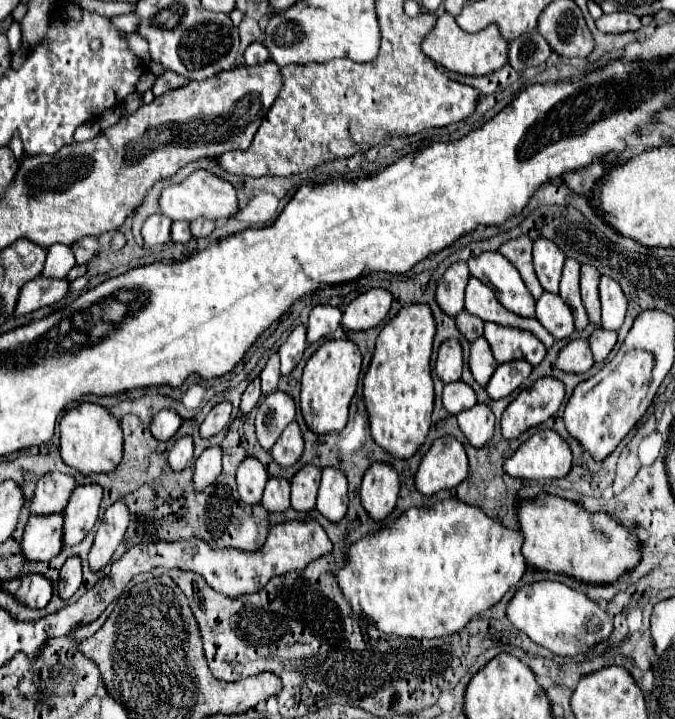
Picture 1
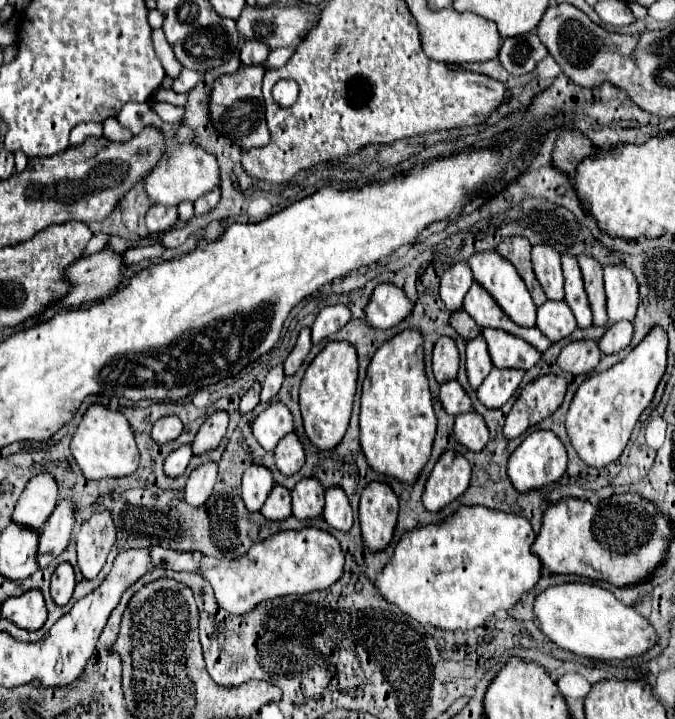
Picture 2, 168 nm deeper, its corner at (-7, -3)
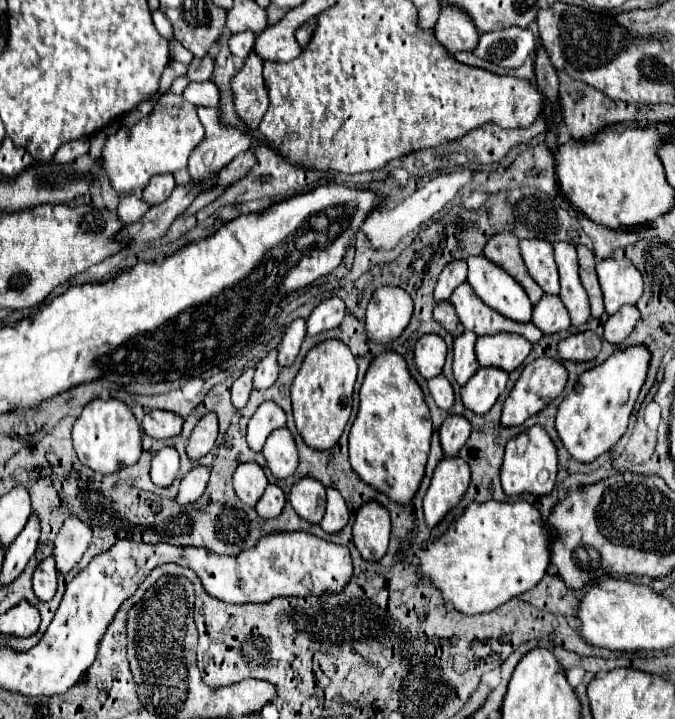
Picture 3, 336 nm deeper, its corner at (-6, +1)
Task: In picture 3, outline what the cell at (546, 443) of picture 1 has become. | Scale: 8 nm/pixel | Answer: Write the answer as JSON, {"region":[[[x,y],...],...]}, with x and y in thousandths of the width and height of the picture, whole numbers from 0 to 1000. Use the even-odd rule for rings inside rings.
{"region":[[[803,592],[782,595],[779,609],[782,612],[776,620],[767,620],[764,609],[753,612],[753,618],[750,618],[747,645],[744,645],[744,656],[741,656],[744,679],[753,690],[767,690],[767,687],[806,690],[806,687],[815,687],[821,668],[824,668],[824,656],[827,656],[827,626]]]}

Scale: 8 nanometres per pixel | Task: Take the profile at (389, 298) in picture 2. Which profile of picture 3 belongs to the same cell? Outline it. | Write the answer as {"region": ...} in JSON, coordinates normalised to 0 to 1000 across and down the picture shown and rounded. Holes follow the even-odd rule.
{"region":[[[566,398],[554,406],[542,431],[542,462],[551,473],[572,478],[590,470],[613,434],[607,409],[590,398]]]}

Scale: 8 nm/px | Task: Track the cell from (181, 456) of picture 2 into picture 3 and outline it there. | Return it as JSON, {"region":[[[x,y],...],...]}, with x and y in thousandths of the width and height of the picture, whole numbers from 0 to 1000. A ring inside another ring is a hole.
{"region":[[[240,623],[237,629],[231,629],[231,634],[225,637],[225,654],[222,654],[222,665],[231,676],[237,679],[249,679],[267,651],[267,631],[261,623]]]}

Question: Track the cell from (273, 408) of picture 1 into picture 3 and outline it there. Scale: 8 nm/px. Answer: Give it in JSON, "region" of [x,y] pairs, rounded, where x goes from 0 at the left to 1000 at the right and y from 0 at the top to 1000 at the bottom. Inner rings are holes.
{"region":[[[388,559],[367,590],[367,620],[376,629],[388,629],[388,618],[394,618],[400,601],[424,592],[424,576],[406,559]]]}

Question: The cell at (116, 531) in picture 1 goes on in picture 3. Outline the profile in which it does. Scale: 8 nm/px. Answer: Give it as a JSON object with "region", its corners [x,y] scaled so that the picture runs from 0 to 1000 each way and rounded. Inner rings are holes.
{"region":[[[104,718],[95,723],[95,732],[89,734],[83,745],[83,762],[80,762],[80,779],[86,787],[86,796],[107,793],[124,773],[124,768],[136,757],[136,734],[127,732],[127,726],[116,718]]]}

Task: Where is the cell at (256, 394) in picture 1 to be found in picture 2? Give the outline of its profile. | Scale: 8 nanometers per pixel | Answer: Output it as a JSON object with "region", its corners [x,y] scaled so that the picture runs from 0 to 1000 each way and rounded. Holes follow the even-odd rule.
{"region":[[[375,531],[375,537],[366,542],[366,548],[357,554],[357,559],[354,559],[354,573],[357,576],[366,576],[366,573],[372,573],[381,562],[384,562],[384,540],[387,540],[387,534],[384,531]]]}

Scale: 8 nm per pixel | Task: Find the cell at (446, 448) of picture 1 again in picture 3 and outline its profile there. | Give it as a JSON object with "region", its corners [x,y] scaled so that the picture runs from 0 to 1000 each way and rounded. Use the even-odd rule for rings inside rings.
{"region":[[[661,634],[649,643],[634,684],[628,690],[631,729],[646,732],[690,687],[696,651],[681,634]]]}

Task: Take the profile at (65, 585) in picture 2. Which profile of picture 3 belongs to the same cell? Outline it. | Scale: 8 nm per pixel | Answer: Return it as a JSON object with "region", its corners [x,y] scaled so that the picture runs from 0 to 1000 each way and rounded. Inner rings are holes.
{"region":[[[77,776],[62,779],[50,793],[50,826],[59,834],[74,837],[86,818],[86,793]]]}

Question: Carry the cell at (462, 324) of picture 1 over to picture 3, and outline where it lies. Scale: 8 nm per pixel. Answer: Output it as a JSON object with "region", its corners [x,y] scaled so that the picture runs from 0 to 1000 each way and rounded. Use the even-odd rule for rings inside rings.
{"region":[[[649,420],[643,426],[643,445],[649,445],[673,470],[687,462],[687,453],[679,445],[679,439],[673,434],[673,426],[667,420]]]}

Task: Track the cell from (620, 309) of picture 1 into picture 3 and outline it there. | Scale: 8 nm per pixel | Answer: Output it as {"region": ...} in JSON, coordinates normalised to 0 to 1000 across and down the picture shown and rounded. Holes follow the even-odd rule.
{"region":[[[913,359],[886,362],[883,381],[895,406],[898,437],[910,437],[924,423],[942,423],[948,417],[951,384],[936,364]]]}

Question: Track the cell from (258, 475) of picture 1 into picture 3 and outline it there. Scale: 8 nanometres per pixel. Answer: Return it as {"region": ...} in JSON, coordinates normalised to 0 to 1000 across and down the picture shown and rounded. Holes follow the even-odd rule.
{"region":[[[364,643],[350,651],[347,682],[364,704],[379,704],[394,676],[397,676],[397,668],[391,662],[391,654],[379,643]]]}

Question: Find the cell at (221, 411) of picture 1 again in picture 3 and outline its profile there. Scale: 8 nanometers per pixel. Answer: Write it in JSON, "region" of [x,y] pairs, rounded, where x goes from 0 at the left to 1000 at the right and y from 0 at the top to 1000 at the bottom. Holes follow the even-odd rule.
{"region":[[[308,573],[296,581],[296,587],[287,592],[276,629],[281,640],[296,640],[302,631],[308,631],[323,609],[323,579],[317,573]]]}

